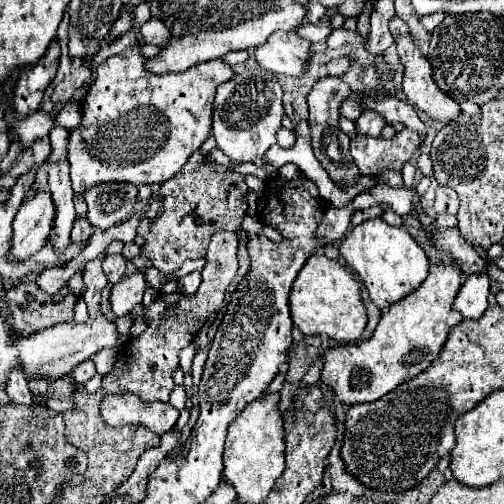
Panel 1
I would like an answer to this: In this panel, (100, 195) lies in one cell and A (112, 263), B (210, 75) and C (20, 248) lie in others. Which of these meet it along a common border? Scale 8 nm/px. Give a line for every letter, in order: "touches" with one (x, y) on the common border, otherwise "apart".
A: apart
B: touches (108, 182)
C: apart

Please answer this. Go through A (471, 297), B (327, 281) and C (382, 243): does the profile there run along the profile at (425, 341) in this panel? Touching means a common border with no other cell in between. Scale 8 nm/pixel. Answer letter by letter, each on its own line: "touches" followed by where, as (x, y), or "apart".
A: touches (454, 300)
B: touches (346, 342)
C: touches (412, 292)

